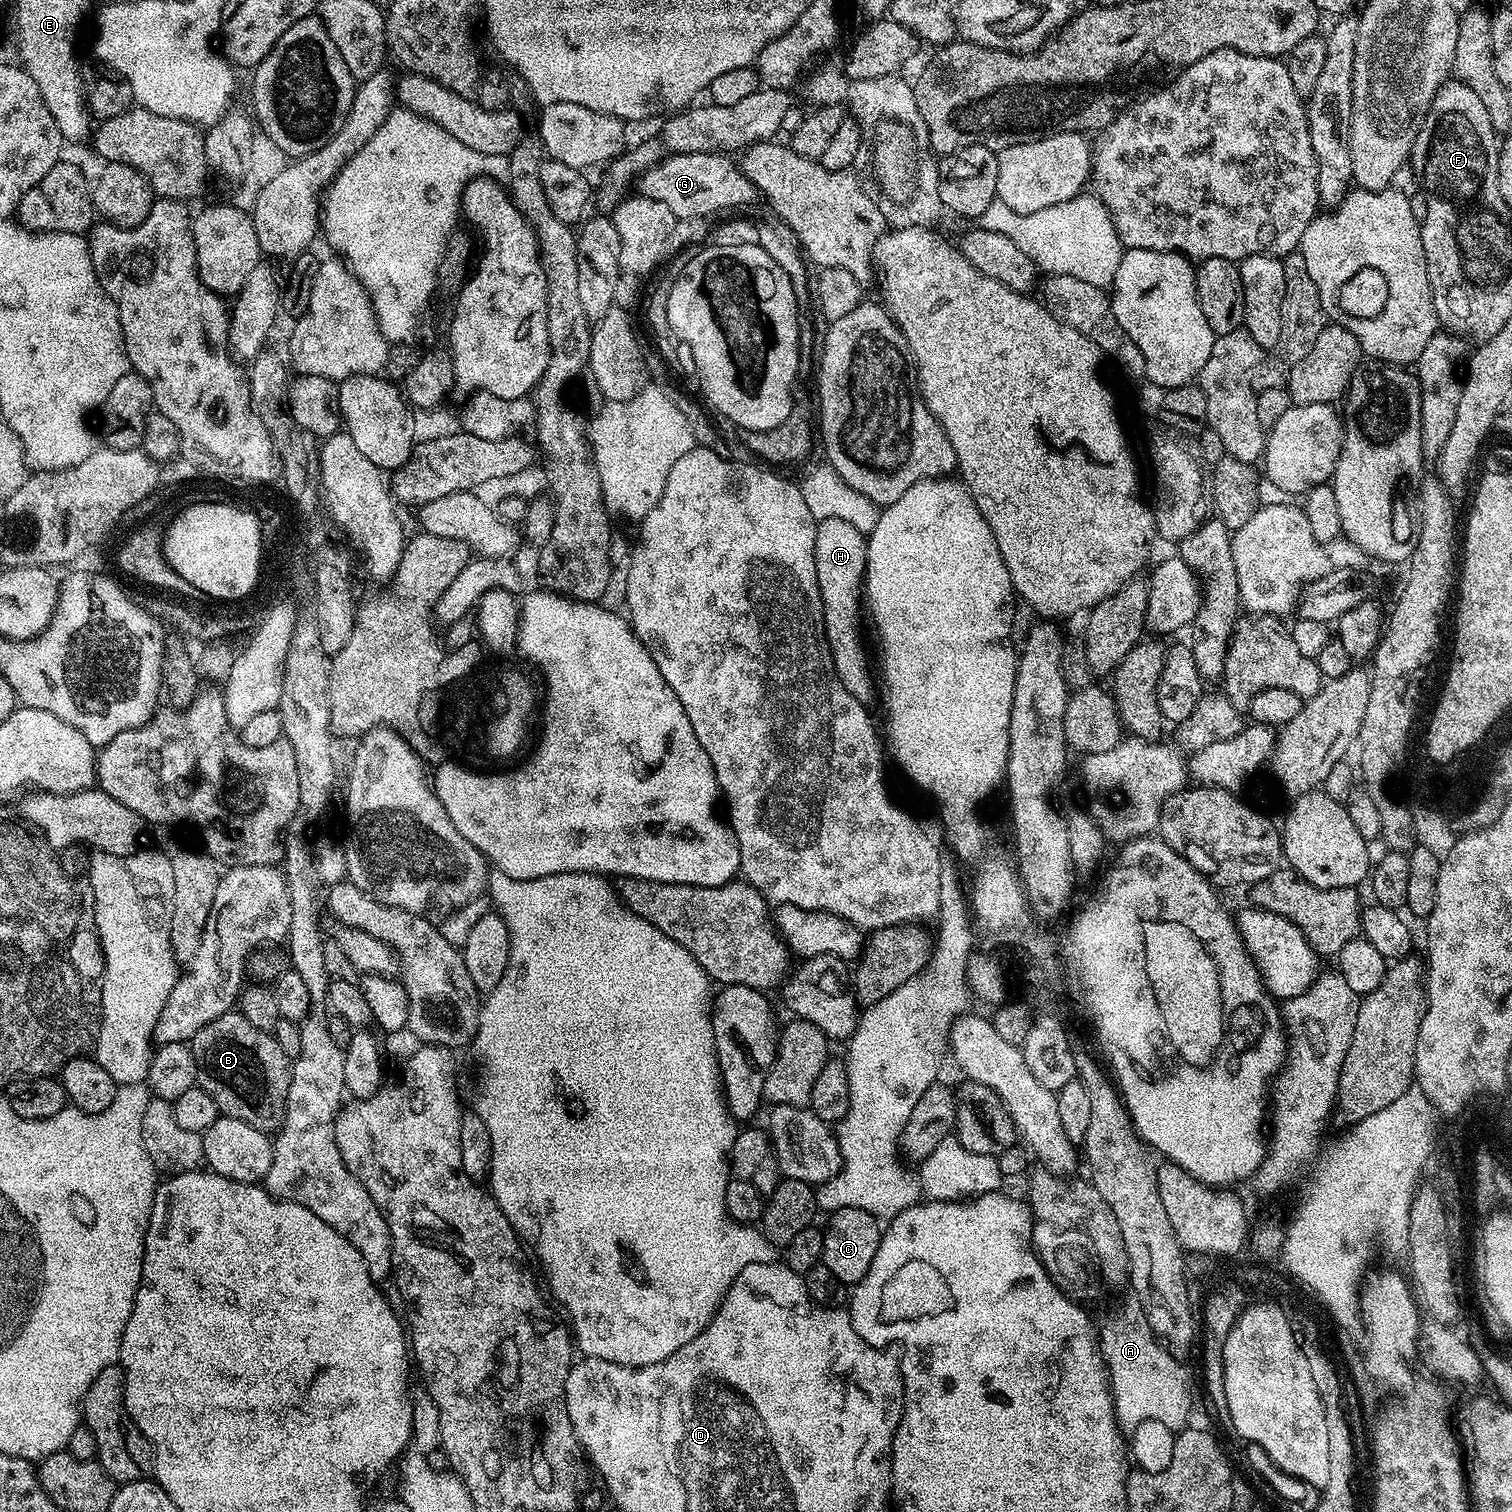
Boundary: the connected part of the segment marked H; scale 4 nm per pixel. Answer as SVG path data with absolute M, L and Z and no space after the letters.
M840 518L821 520L816 526L814 558L820 602L824 605L824 633L828 639L828 649L832 652L834 670L849 694L864 698L872 676L874 680L873 669L872 672L868 669L864 636L860 633L864 571L868 561L868 541L865 533L850 526L848 522L842 522Z

